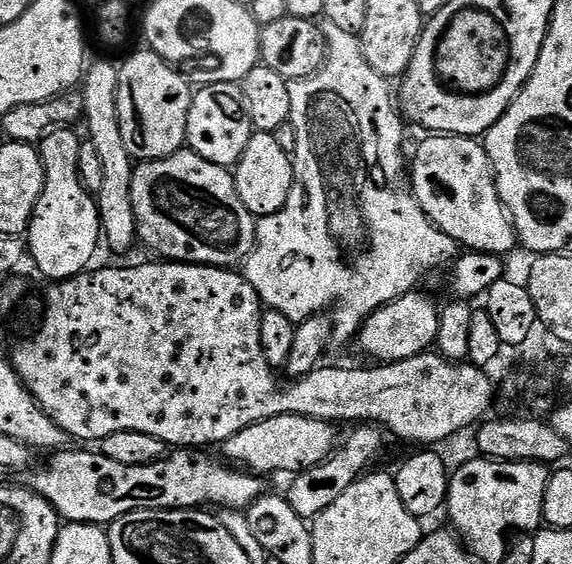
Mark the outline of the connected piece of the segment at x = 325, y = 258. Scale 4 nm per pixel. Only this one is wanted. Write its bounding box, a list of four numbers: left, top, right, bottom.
[243,25,459,343]

